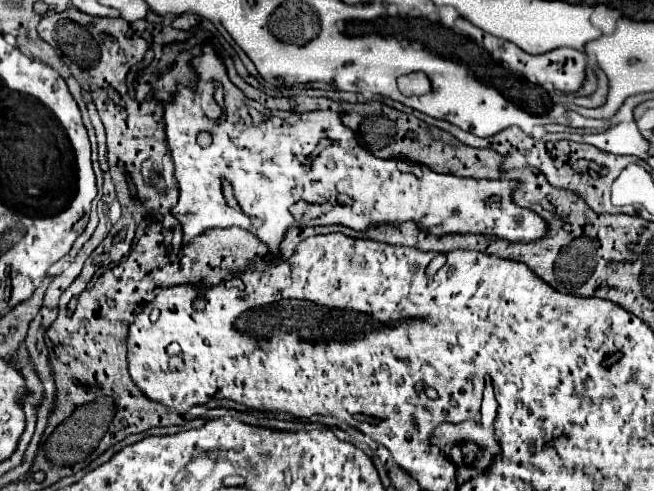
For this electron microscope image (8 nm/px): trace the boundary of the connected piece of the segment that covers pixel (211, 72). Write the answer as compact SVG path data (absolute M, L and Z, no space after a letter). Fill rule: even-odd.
M209 44L203 46L201 56L193 58L191 64L199 74L197 92L179 86L175 100L165 106L167 142L171 158L175 162L175 178L181 190L175 216L183 226L183 242L189 242L195 236L203 234L205 228L241 226L263 240L277 256L287 228L299 226L299 220L293 216L293 206L299 200L311 204L327 204L333 200L337 202L337 194L347 194L351 198L351 204L355 204L355 216L351 216L351 220L359 220L359 224L347 224L353 230L363 230L371 224L381 222L401 224L407 220L415 220L415 224L435 236L443 236L447 232L483 232L487 236L523 242L537 240L547 232L541 216L535 216L535 212L527 212L511 204L511 184L507 184L507 180L457 178L451 174L431 172L429 168L425 168L425 176L421 178L417 178L415 174L403 174L397 170L395 160L379 160L371 156L371 152L361 148L355 140L355 132L341 124L337 112L305 112L297 114L297 120L289 124L287 118L291 118L295 112L273 112L249 100L235 84L231 84L221 58ZM199 132L211 134L211 146L201 148L195 142ZM223 180L231 182L233 186L233 194L239 206L237 210L233 210L223 196Z

